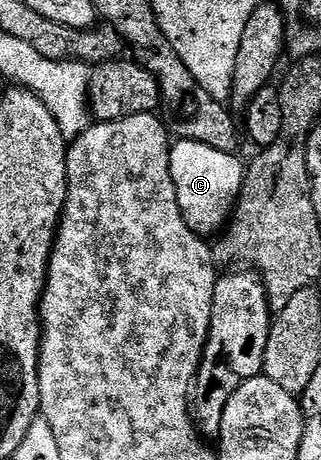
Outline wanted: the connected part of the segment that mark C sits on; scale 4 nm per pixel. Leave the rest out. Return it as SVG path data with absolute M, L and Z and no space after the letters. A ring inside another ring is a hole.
M177 140L171 146L170 175L174 183L174 191L178 197L178 207L182 211L188 228L193 229L205 239L219 234L229 224L236 208L236 202L240 200L240 188L244 186L246 165L243 160L240 162L238 158L236 153L214 151L214 147L206 147L206 143Z

